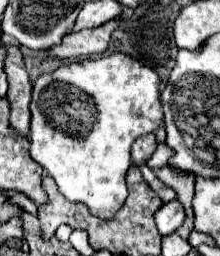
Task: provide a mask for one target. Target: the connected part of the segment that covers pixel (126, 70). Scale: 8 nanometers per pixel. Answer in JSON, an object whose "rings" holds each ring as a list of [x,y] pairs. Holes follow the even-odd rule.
{"rings":[[[115,52],[111,56],[85,58],[83,62],[73,62],[73,64],[61,66],[51,74],[43,74],[33,84],[31,132],[29,132],[31,150],[29,150],[29,154],[55,180],[59,192],[67,200],[83,202],[91,210],[91,214],[101,220],[113,218],[117,214],[117,208],[121,208],[127,198],[125,176],[131,166],[131,154],[129,154],[131,144],[139,136],[157,132],[157,128],[163,122],[159,82],[161,82],[161,78],[153,68],[137,62],[135,58],[131,58],[123,52]],[[75,88],[83,90],[83,94],[79,98],[77,98],[77,92],[73,92]],[[45,128],[51,132],[57,130],[59,136],[57,138],[53,138],[49,134],[39,136],[37,132],[45,130]]]}

